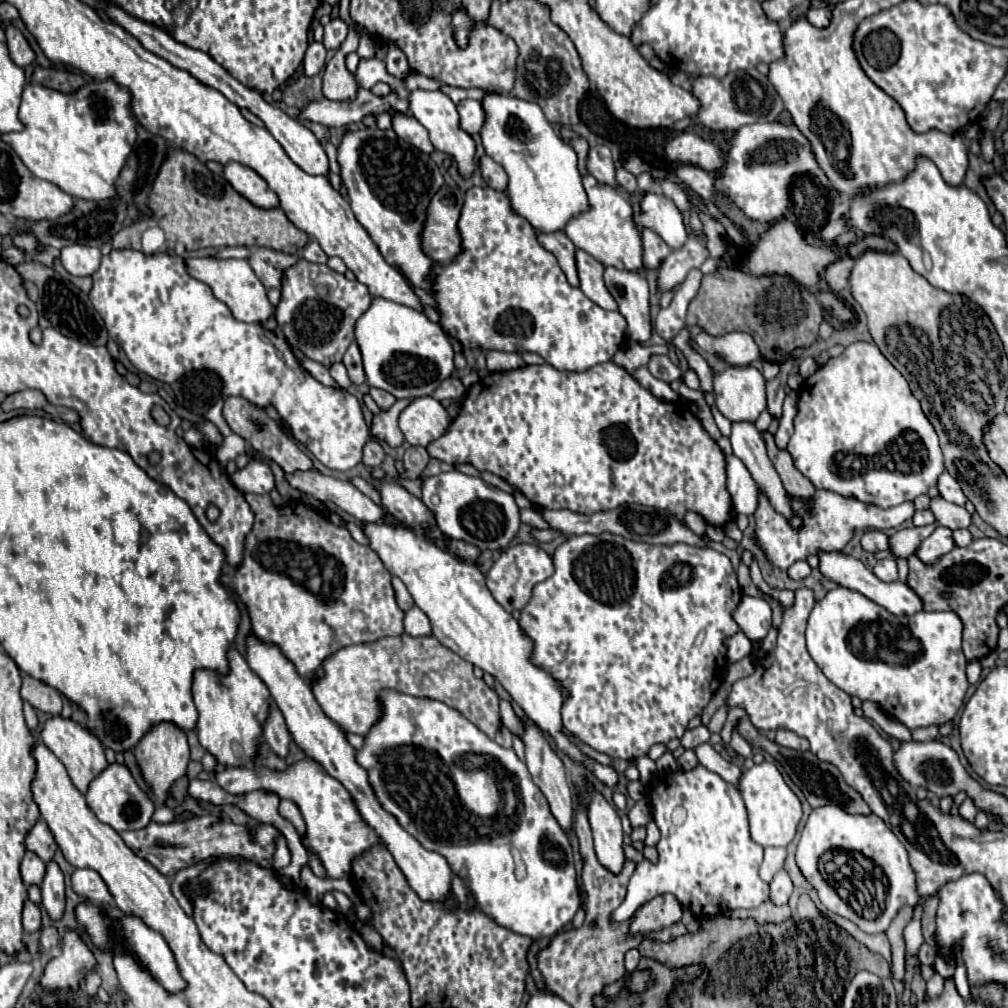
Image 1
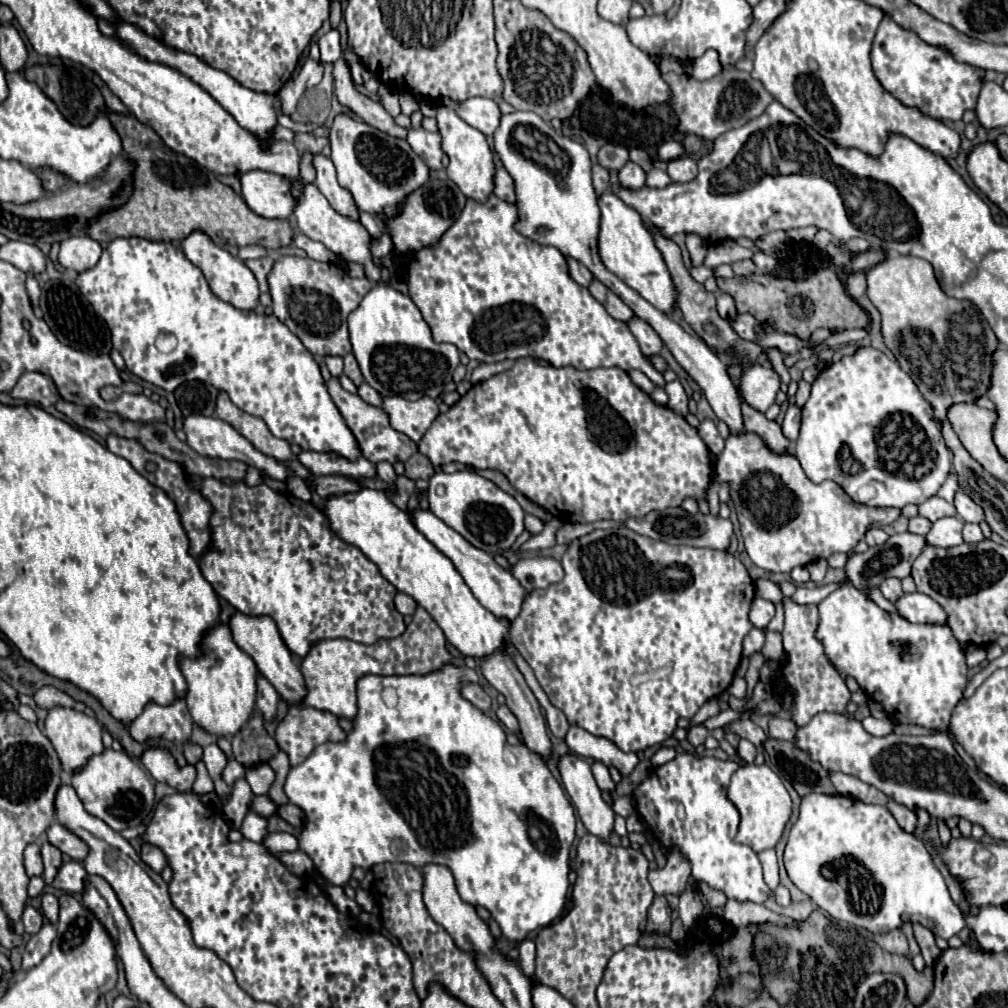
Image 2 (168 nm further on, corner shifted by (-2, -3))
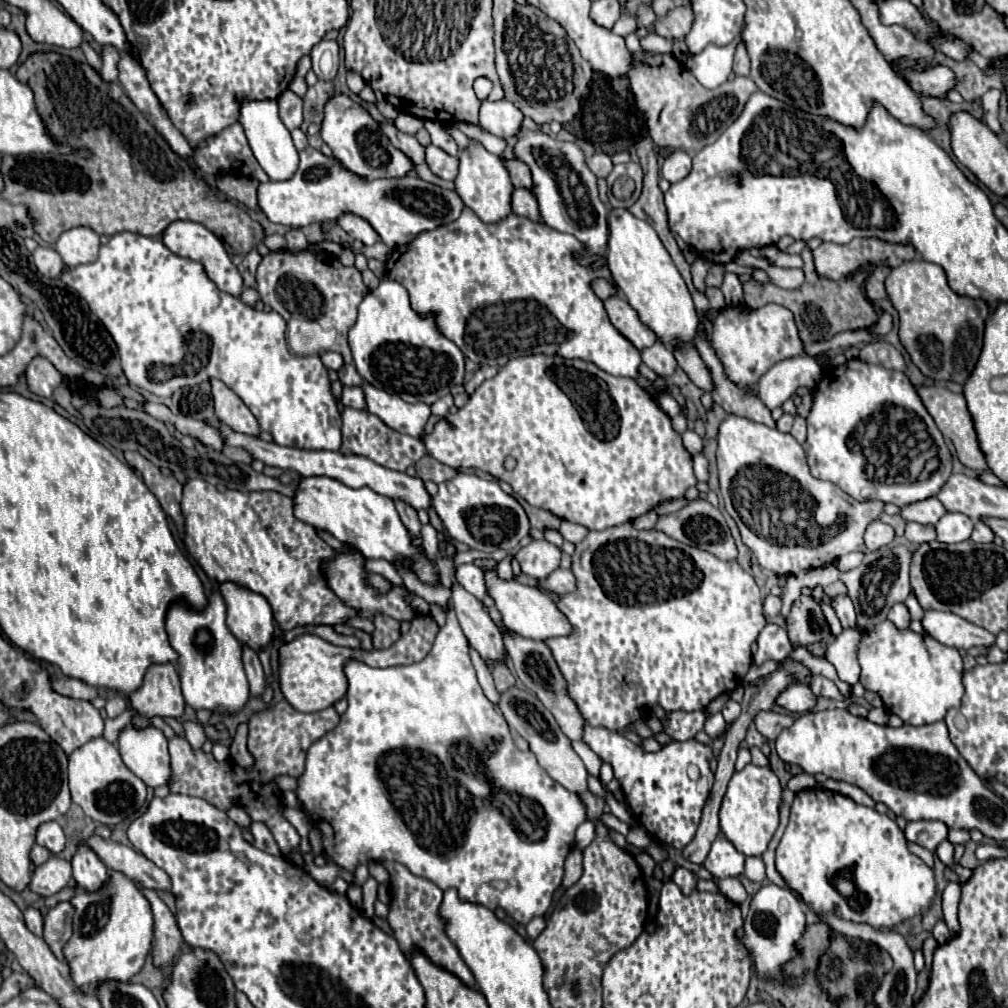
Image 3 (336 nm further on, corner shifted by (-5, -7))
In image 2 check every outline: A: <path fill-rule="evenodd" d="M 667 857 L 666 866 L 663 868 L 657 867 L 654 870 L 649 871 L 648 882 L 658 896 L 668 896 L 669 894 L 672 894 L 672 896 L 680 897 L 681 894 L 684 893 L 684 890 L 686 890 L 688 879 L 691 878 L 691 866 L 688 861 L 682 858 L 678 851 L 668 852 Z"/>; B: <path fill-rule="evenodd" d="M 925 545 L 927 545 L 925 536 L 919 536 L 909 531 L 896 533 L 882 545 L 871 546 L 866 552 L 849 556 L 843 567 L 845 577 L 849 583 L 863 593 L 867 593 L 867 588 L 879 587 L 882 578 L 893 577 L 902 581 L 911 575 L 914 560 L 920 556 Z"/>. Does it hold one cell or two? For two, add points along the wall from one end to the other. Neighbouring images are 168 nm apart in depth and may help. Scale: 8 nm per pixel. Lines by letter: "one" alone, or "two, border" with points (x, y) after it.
A: one
B: one

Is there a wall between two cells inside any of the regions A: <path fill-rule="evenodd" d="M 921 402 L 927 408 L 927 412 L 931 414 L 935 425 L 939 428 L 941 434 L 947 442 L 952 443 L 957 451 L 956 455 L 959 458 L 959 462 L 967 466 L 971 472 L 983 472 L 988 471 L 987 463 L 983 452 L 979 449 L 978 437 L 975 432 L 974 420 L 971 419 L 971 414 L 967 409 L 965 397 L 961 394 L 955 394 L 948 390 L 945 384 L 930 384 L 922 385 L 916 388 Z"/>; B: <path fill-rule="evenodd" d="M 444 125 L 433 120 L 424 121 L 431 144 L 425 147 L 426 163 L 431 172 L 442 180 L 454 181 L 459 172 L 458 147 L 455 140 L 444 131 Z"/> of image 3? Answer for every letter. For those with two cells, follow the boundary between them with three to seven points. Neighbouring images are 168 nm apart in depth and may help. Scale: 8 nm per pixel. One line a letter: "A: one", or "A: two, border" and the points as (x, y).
A: one
B: two, border (431, 144), (437, 145), (450, 155), (457, 155)

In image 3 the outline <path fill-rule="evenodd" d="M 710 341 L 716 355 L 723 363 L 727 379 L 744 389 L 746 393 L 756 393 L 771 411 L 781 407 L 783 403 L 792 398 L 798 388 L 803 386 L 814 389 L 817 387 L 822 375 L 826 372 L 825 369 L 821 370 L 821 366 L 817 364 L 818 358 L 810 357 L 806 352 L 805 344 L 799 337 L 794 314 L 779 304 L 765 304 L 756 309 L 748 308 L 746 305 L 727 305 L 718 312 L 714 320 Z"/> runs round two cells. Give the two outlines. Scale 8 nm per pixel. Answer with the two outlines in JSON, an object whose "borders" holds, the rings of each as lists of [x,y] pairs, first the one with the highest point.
{"borders":[[[[775,303],[765,304],[756,309],[748,308],[746,305],[727,305],[718,312],[714,320],[710,341],[723,363],[727,379],[746,393],[756,393],[761,376],[777,362],[796,356],[809,356],[805,344],[799,337],[794,314]]],[[[796,356],[774,364],[756,386],[756,394],[773,411],[792,398],[798,388],[814,389],[826,372],[817,364],[818,358]]]]}

